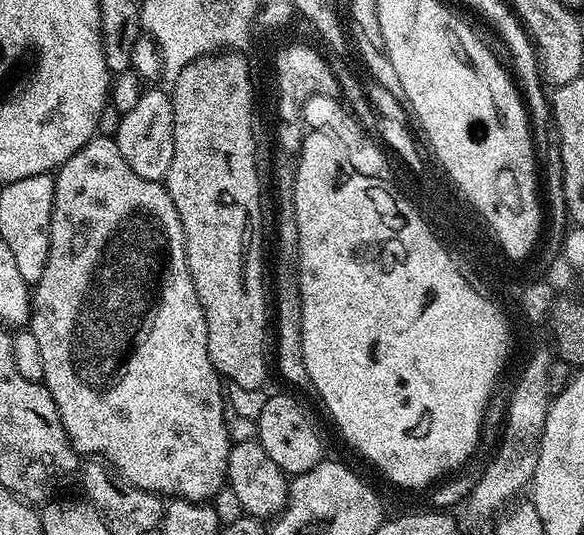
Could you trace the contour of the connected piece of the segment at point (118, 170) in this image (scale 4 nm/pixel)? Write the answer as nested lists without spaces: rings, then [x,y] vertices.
[[[113,138],[91,139],[67,163],[62,164],[54,175],[54,204],[50,214],[48,246],[41,268],[42,276],[32,291],[33,311],[28,327],[34,330],[38,355],[42,358],[42,371],[46,374],[44,386],[50,390],[52,401],[56,401],[56,409],[60,413],[66,436],[70,438],[70,446],[79,456],[101,457],[125,482],[134,487],[163,497],[186,499],[189,503],[213,500],[227,486],[226,466],[232,440],[227,427],[226,403],[222,400],[224,383],[208,357],[208,325],[186,264],[186,242],[180,217],[165,186],[156,180],[144,180],[134,173],[121,157]]]

